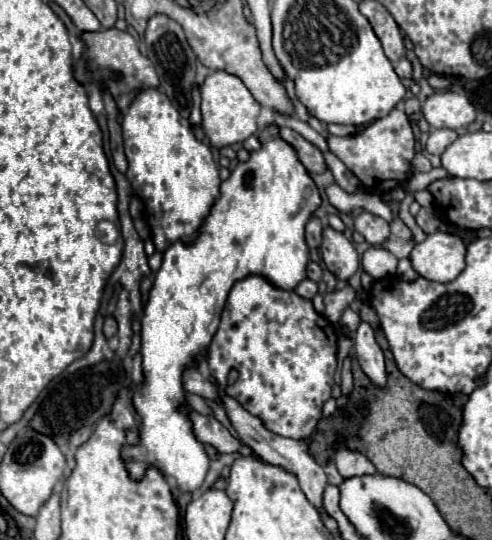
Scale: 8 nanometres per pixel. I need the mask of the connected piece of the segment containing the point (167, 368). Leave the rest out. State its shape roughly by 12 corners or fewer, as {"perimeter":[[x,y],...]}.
{"perimeter":[[277,124],[177,240],[141,318],[133,396],[149,464],[193,492],[205,446],[177,412],[237,280],[305,278],[319,188]]}

